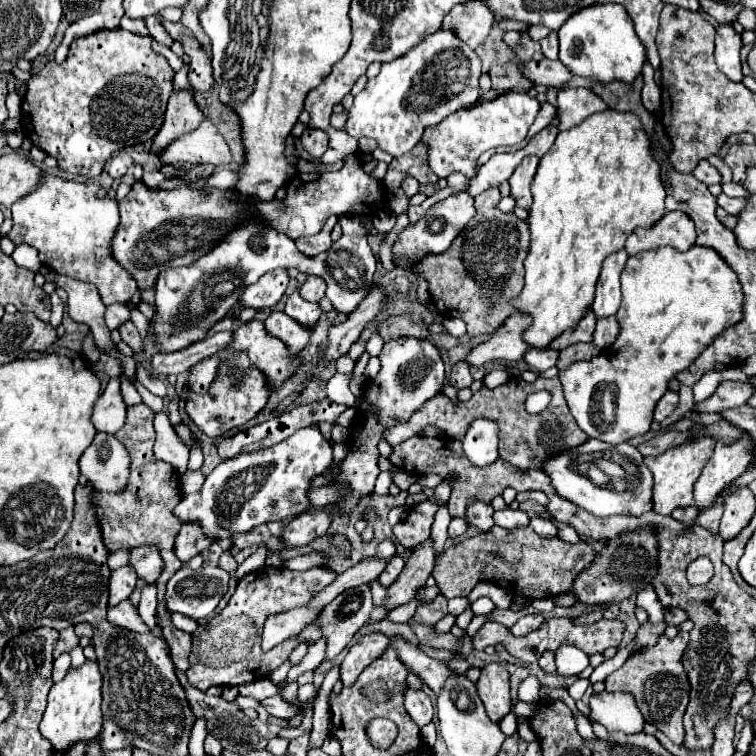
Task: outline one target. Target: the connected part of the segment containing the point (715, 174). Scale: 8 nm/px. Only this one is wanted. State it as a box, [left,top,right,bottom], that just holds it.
[694,160,720,186]

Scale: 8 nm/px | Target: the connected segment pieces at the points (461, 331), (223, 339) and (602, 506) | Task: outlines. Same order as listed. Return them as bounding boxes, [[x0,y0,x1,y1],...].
[[443,318,466,338],[150,332,232,376],[544,440,654,516]]

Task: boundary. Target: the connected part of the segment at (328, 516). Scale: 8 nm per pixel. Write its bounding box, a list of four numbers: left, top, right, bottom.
[282,510,334,548]

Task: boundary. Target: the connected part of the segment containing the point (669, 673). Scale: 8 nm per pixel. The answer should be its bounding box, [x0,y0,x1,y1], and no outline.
[604,632,688,744]

